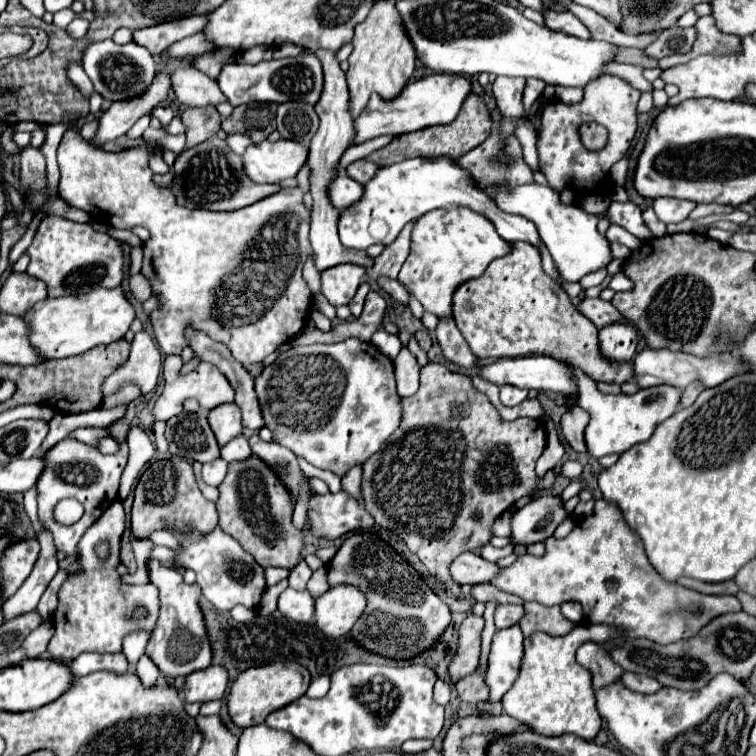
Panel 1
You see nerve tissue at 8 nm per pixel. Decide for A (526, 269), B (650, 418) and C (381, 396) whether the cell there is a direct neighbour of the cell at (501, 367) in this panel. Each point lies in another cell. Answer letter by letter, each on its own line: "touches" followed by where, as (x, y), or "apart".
A: touches (533, 354)
B: touches (572, 376)
C: apart

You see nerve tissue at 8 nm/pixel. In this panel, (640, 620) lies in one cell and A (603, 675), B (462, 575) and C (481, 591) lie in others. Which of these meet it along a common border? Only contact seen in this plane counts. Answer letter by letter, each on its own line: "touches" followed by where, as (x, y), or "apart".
A: touches (604, 649)
B: touches (496, 575)
C: touches (507, 592)

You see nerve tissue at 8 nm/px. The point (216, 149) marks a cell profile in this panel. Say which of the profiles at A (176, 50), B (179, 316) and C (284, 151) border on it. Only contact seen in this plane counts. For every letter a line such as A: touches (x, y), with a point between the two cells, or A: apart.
A: apart
B: touches (217, 210)
C: touches (251, 178)

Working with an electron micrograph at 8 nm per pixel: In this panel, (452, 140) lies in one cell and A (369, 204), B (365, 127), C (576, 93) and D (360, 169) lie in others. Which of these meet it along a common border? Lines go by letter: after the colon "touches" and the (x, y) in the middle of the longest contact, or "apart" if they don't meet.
A: touches (420, 156)
B: touches (437, 124)
C: apart
D: touches (373, 162)

